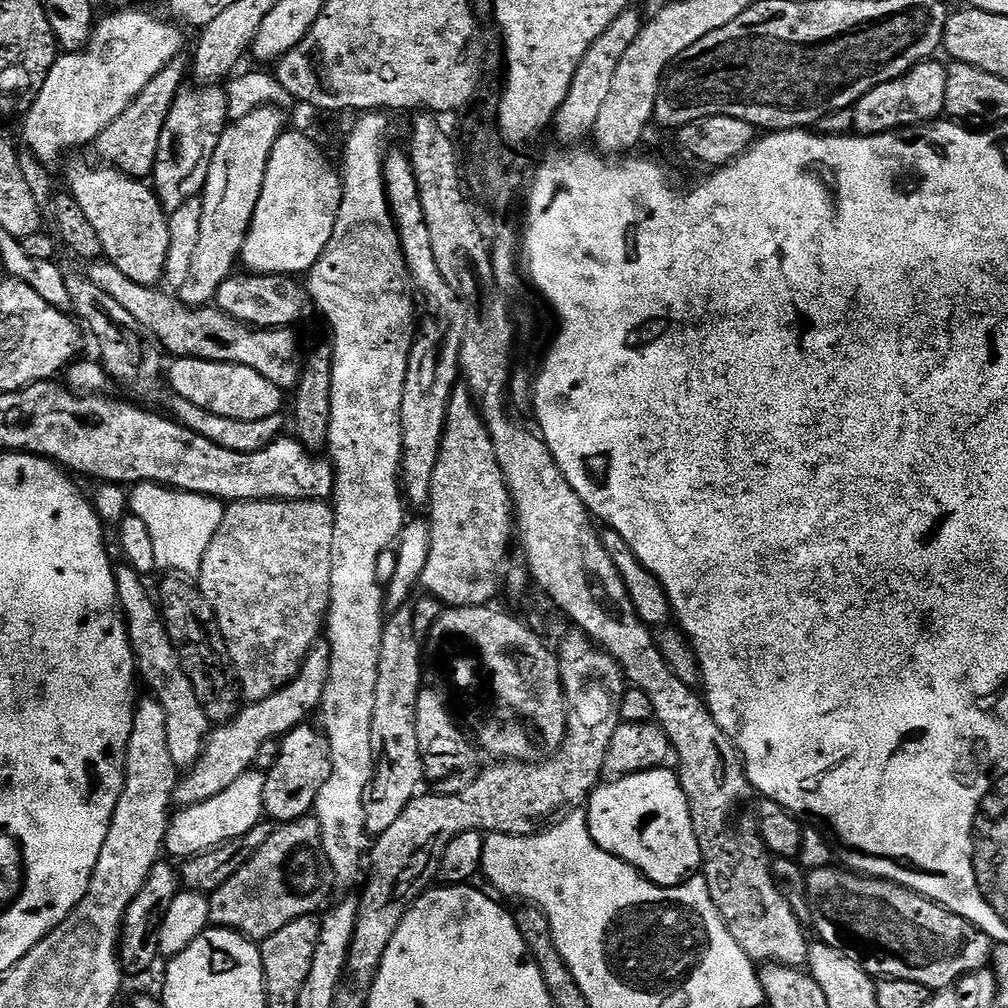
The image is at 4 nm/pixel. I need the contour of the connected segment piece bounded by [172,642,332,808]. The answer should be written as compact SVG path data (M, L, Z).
M317 643L308 653L308 659L300 667L299 674L290 684L278 689L270 698L241 707L235 718L229 720L227 724L213 727L198 762L177 779L176 789L172 795L173 801L180 808L189 808L214 798L214 794L222 794L226 786L238 782L242 774L249 772L257 763L261 751L273 742L279 741L290 730L305 723L309 719L308 715L311 712L315 713L320 707L326 682L330 678L331 661L332 651L328 643Z

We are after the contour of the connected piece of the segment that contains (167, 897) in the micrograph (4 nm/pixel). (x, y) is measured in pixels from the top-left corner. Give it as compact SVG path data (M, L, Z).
M158 862L152 867L148 880L134 898L134 902L130 902L124 915L124 924L120 928L118 955L120 967L127 975L129 972L132 976L140 976L143 972L151 970L155 960L161 959L160 931L162 930L162 922L166 918L166 910L170 910L170 902L174 902L176 895L182 891L177 865L164 863Z

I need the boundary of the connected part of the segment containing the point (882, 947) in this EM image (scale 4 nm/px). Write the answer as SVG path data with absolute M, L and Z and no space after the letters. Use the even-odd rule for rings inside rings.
M833 866L830 868L813 868L807 873L808 882L808 905L812 907L812 915L814 917L814 925L816 924L816 932L821 941L830 946L834 946L834 950L842 950L842 954L846 954L846 958L854 958L854 962L858 962L858 966L862 966L862 970L866 970L873 978L904 978L906 982L918 982L922 986L926 986L930 990L948 990L953 987L955 980L960 980L963 976L968 976L971 972L976 972L979 968L987 969L989 967L992 954L994 951L994 941L984 932L980 931L972 925L969 920L963 916L956 916L953 912L943 908L941 904L935 904L932 900L920 896L917 892L912 892L908 888L903 888L900 884L895 884L889 880L879 880L876 876L862 876L859 872L849 872L843 866Z

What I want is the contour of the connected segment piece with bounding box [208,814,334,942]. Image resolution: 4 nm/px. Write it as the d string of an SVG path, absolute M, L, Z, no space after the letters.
M309 814L300 820L279 825L270 834L266 846L262 846L262 850L258 850L258 854L254 854L254 858L250 858L250 862L246 862L246 866L242 866L242 870L238 870L230 882L226 882L226 886L211 893L208 901L210 921L217 928L229 928L241 932L253 942L259 942L282 930L286 922L294 922L294 918L319 913L329 903L328 895L332 888L334 889L334 877L326 858L326 850L322 846L322 830L315 815Z

